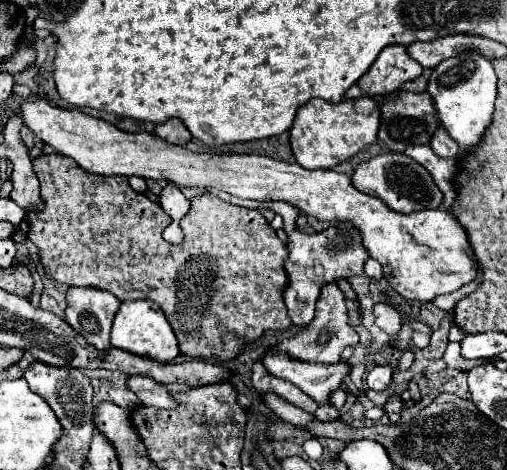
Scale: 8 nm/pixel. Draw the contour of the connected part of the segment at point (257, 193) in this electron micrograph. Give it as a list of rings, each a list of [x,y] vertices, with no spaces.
[[[43,95],[37,97],[37,101],[25,101],[21,103],[17,115],[21,117],[23,125],[43,143],[53,147],[55,153],[75,159],[85,171],[97,173],[97,175],[137,175],[143,179],[153,181],[165,181],[175,187],[197,187],[197,189],[217,189],[225,191],[229,195],[241,197],[241,199],[255,199],[255,201],[285,201],[293,207],[299,207],[305,215],[311,215],[321,221],[351,221],[355,227],[361,229],[363,245],[369,251],[373,259],[377,259],[383,265],[383,275],[391,289],[399,293],[407,301],[423,301],[429,303],[439,295],[453,293],[455,289],[471,283],[477,275],[477,265],[473,259],[473,249],[467,239],[465,229],[455,221],[455,217],[443,209],[425,209],[411,215],[393,213],[381,199],[365,195],[357,191],[349,179],[349,175],[331,171],[331,169],[305,169],[299,163],[287,163],[287,161],[275,161],[265,155],[211,155],[211,153],[195,153],[185,147],[177,147],[167,143],[165,139],[151,135],[151,133],[123,133],[111,123],[103,119],[95,119],[83,111],[67,111],[53,107]]]

